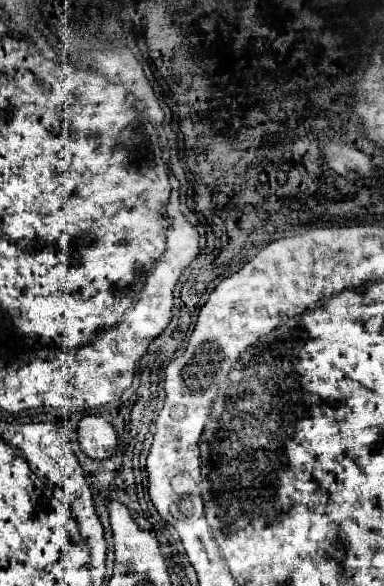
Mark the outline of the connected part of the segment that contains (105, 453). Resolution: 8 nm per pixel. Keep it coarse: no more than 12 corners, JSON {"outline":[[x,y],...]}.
{"outline":[[84,416],[76,434],[80,450],[106,460],[118,450],[114,426]]}

